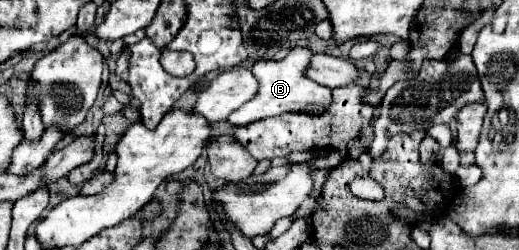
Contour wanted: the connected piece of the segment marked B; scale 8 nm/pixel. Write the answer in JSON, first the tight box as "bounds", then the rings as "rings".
{"bounds":[227,46,331,126],"rings":[[[293,46],[289,54],[283,60],[259,60],[253,64],[253,74],[259,80],[259,92],[253,100],[243,104],[235,114],[227,118],[231,126],[245,126],[249,122],[269,118],[269,116],[279,116],[283,112],[297,112],[303,110],[305,106],[317,104],[317,106],[329,106],[331,104],[331,90],[327,86],[319,86],[311,78],[307,78],[307,66],[315,52],[307,46]]]}

